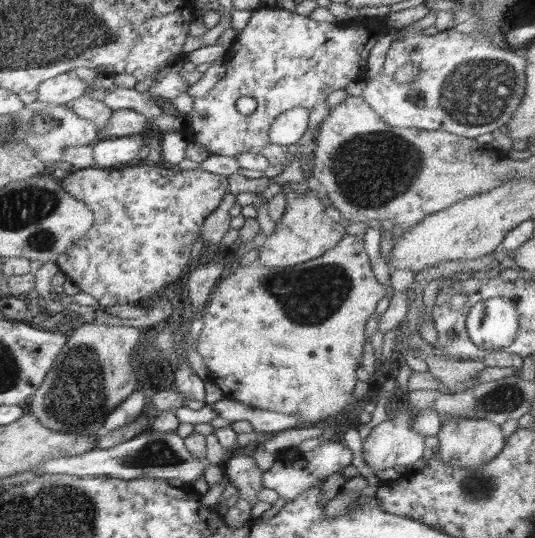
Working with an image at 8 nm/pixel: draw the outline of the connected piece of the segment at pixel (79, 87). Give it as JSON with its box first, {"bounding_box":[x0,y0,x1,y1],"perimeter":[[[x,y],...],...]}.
{"bounding_box":[36,71,87,105],"perimeter":[[[70,71],[42,82],[36,90],[36,99],[48,104],[67,105],[86,92],[87,84]]]}

